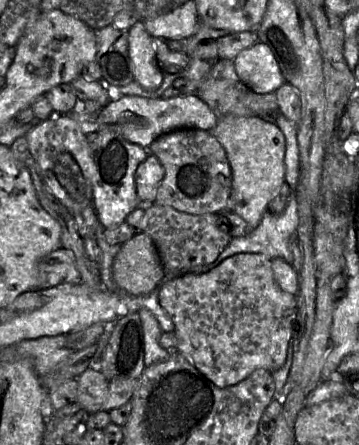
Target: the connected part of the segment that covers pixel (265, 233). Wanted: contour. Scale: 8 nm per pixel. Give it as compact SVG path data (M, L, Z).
M293 191L288 199L285 210L281 214L275 215L267 210L262 216L259 225L255 229L245 236L232 238L214 262L195 268L188 273L207 273L216 268L226 258L240 253L262 254L269 260L281 258L292 266L294 258L289 250L288 241L291 236L297 234L298 224L299 216L297 199Z

